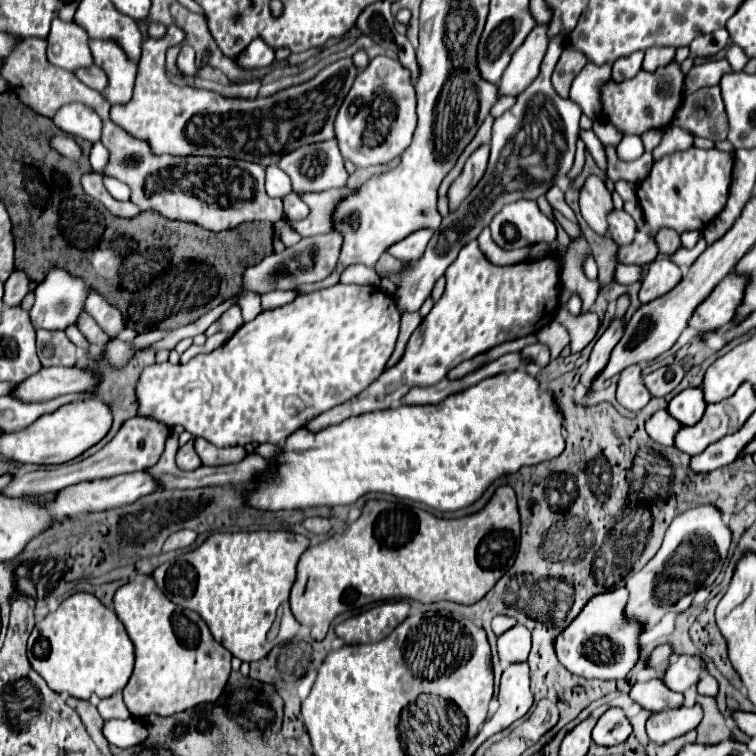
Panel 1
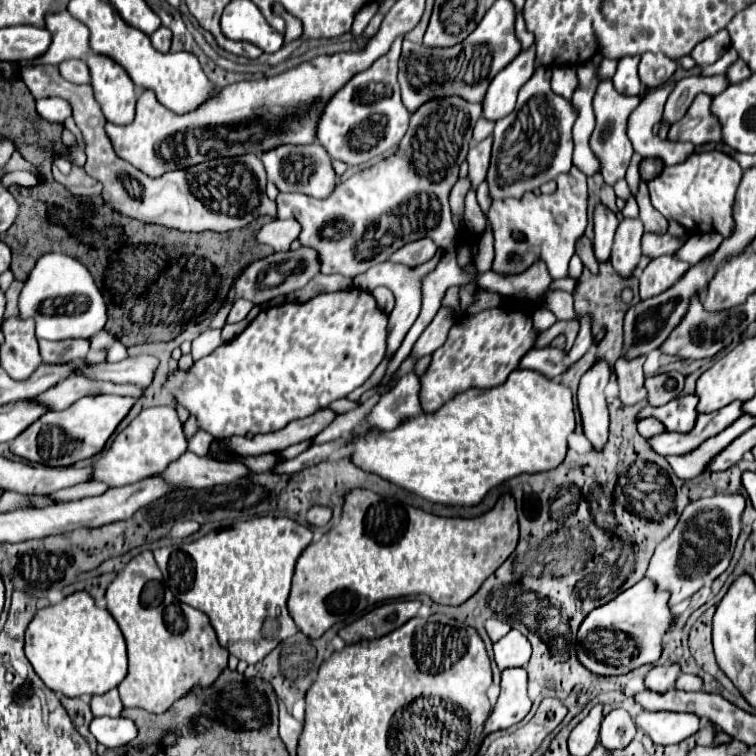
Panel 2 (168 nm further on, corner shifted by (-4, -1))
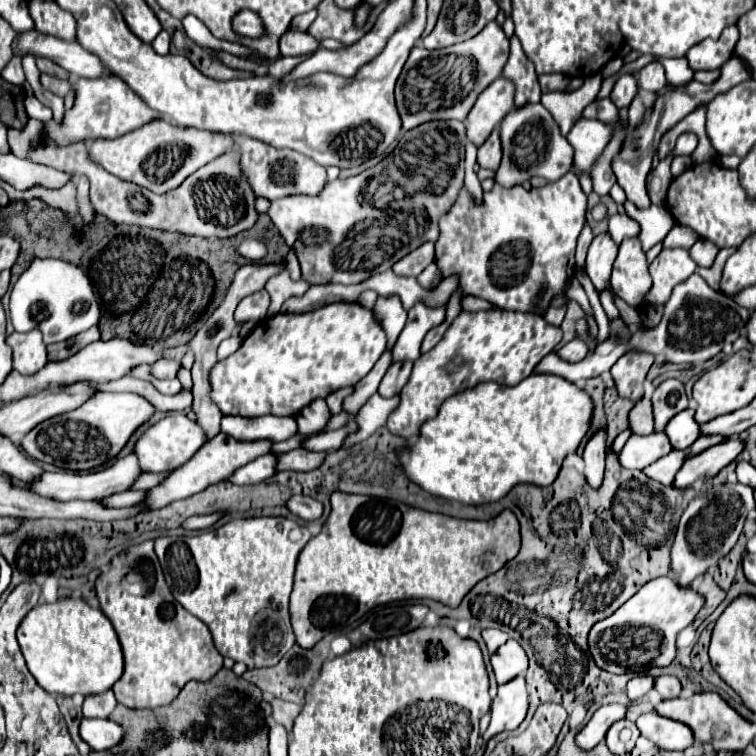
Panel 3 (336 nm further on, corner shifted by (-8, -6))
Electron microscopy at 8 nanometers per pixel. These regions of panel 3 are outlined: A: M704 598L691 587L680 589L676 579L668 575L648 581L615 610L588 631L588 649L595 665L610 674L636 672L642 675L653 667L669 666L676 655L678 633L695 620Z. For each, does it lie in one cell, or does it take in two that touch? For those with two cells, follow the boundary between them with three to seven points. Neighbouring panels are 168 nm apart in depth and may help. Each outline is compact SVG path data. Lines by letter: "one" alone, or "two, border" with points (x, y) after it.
A: one

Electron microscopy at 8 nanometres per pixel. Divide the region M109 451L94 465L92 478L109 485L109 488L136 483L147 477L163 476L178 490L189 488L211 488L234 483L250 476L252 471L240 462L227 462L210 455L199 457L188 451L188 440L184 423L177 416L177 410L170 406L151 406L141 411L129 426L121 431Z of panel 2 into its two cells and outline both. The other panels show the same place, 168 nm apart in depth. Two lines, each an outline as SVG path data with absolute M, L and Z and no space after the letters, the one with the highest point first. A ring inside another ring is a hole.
M151 406L141 411L129 426L121 431L109 451L94 465L92 478L109 485L109 488L136 483L147 477L160 476L167 466L183 456L188 450L184 423L177 416L177 410L170 406Z
M187 450L183 456L170 463L160 476L176 489L186 490L234 483L250 474L252 471L243 463L220 461L210 455L199 457Z

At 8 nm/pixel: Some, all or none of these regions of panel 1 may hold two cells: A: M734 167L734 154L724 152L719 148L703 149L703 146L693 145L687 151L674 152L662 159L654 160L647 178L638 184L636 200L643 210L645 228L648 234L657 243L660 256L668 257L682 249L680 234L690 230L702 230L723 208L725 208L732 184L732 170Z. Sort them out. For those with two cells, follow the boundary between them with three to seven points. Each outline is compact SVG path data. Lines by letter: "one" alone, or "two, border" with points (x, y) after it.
A: two, border (679, 235), (674, 229), (661, 228), (653, 236), (654, 238)

